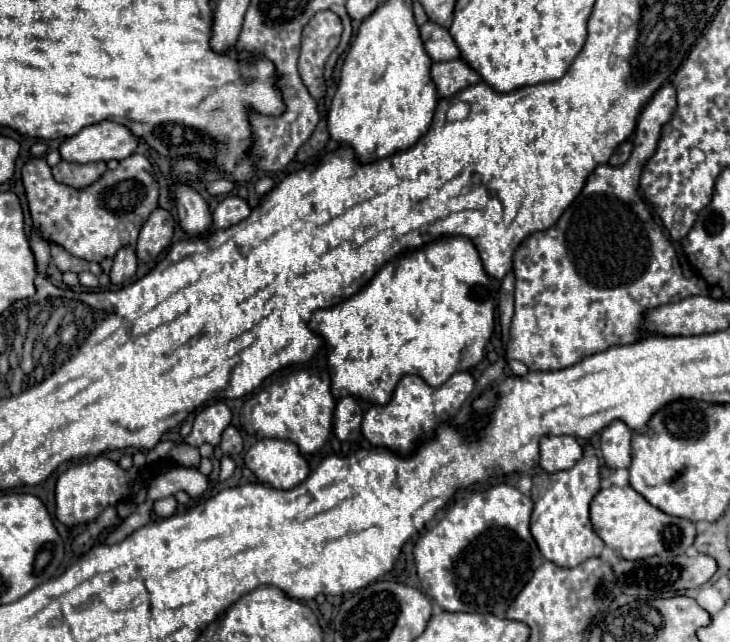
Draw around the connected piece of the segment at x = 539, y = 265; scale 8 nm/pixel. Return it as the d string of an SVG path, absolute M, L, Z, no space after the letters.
M668 83L664 85L654 97L652 101L646 105L646 109L640 113L640 119L638 119L638 125L636 125L636 131L634 131L634 151L628 159L628 163L624 163L622 167L610 167L610 165L598 165L586 179L586 185L582 189L582 193L574 199L574 203L562 213L562 217L558 219L556 225L552 225L550 229L546 231L538 231L538 233L532 233L530 237L526 237L520 247L514 251L514 277L516 277L516 291L514 291L514 319L512 319L512 325L510 325L510 341L508 341L508 359L518 359L522 361L530 371L556 371L556 369L566 369L578 361L582 361L584 357L588 355L594 355L594 353L600 353L600 351L606 351L610 349L610 345L628 345L628 343L634 343L634 339L638 339L642 335L640 331L640 321L642 321L642 311L650 309L650 307L658 307L662 303L670 303L674 301L674 297L690 297L690 295L710 295L710 285L702 279L696 277L696 281L688 281L684 279L682 275L682 269L680 269L680 261L678 261L678 255L676 255L676 249L670 241L670 237L664 233L664 229L654 221L654 217L650 215L650 211L646 209L644 201L640 199L638 195L638 181L640 181L640 173L644 169L644 163L648 157L652 157L654 149L656 149L656 143L658 143L658 137L660 137L660 129L664 123L670 121L672 113L676 109L676 91L674 87Z

